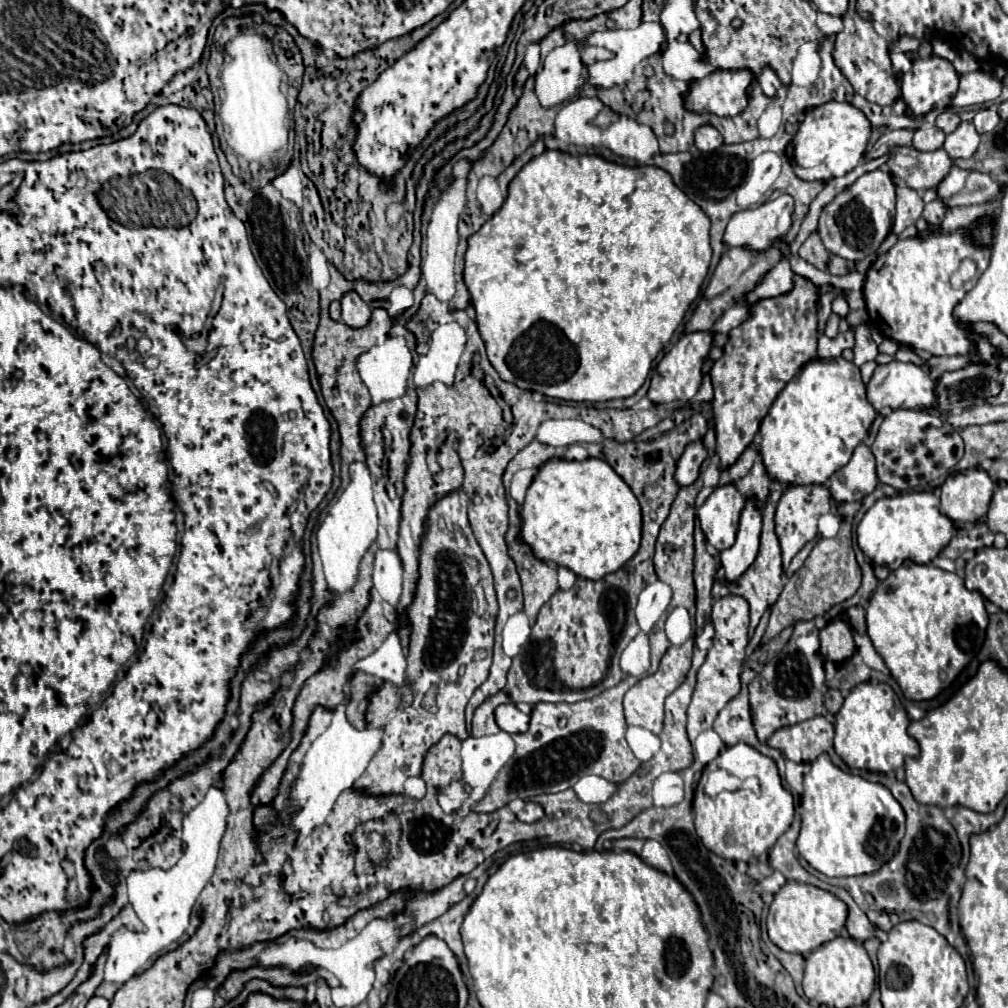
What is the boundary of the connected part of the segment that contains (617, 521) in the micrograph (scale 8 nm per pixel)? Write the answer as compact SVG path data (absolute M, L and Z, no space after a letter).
M592 457L586 461L550 459L544 463L526 493L520 517L522 541L532 547L536 557L548 563L556 563L558 567L566 567L578 577L592 581L618 571L628 559L636 555L642 539L642 509L632 489L606 461Z

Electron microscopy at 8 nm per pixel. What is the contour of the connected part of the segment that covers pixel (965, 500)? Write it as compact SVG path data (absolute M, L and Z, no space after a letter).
M982 469L950 475L940 487L940 511L954 523L982 521L994 495L994 481Z

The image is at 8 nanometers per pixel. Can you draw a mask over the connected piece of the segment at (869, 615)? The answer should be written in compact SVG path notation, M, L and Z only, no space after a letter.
M906 561L902 567L890 573L888 579L878 583L866 611L866 625L868 637L900 685L904 697L924 701L936 697L948 683L952 683L954 677L968 665L974 651L980 651L986 637L988 613L984 609L984 597L978 591L968 591L960 575L942 571L934 565L916 565Z

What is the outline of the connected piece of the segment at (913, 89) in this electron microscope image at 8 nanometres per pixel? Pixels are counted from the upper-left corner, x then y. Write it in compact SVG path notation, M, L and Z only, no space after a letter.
M928 57L928 59L916 59L912 69L908 73L904 73L904 77L900 79L900 87L902 87L902 99L906 101L908 109L912 115L926 115L934 109L944 111L950 107L952 97L958 91L958 71L954 69L954 65L948 59L942 57Z

